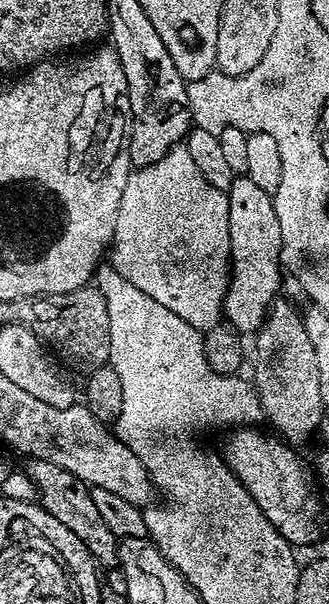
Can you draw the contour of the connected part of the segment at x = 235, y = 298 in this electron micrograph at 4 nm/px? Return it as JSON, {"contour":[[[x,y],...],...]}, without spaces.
{"contour":[[[239,175],[232,180],[231,188],[226,190],[227,199],[227,244],[229,246],[229,280],[227,282],[227,290],[222,294],[222,316],[225,318],[226,324],[230,325],[236,331],[244,331],[250,329],[255,331],[263,322],[263,318],[268,311],[268,306],[271,304],[276,295],[280,292],[279,289],[279,273],[281,274],[279,251],[282,247],[281,232],[278,226],[277,215],[274,214],[273,203],[271,202],[272,194],[266,193],[262,189],[252,183],[251,179],[244,175]]]}

